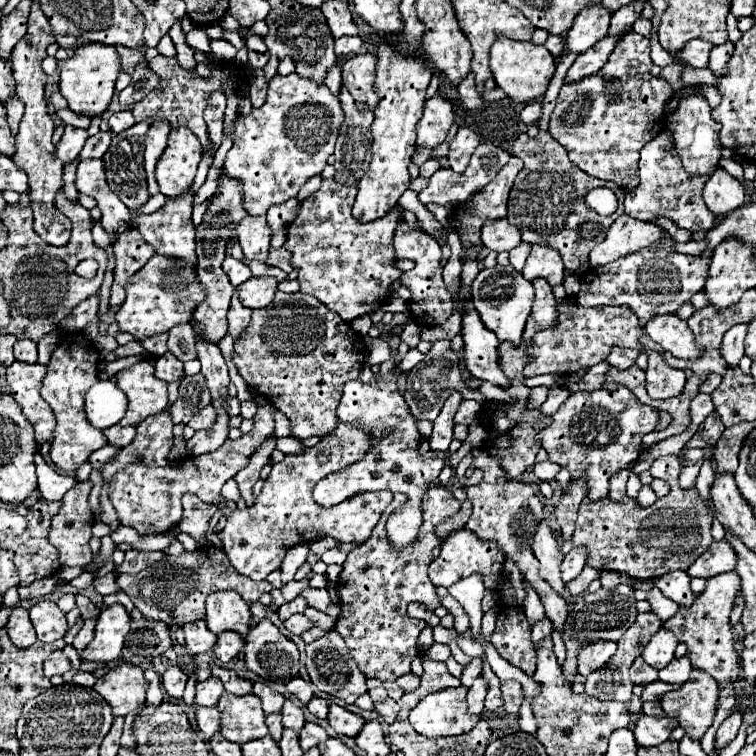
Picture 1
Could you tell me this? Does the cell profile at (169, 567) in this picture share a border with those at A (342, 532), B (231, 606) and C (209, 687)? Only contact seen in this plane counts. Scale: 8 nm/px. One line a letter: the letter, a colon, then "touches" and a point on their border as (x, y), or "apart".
A: touches (237, 570)
B: touches (224, 590)
C: apart

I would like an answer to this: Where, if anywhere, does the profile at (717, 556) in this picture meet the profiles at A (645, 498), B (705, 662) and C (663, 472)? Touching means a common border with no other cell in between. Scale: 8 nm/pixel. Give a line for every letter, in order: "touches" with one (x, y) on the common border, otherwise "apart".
A: apart
B: touches (720, 572)
C: touches (700, 556)

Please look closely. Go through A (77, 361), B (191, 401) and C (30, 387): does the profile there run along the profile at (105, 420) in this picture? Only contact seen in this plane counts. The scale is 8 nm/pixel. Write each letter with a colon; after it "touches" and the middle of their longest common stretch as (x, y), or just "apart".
A: touches (85, 411)
B: apart
C: apart

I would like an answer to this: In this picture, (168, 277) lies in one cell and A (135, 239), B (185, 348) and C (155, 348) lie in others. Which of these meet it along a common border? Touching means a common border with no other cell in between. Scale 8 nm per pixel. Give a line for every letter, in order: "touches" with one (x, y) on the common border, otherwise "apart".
A: touches (131, 275)
B: touches (177, 325)
C: touches (153, 334)

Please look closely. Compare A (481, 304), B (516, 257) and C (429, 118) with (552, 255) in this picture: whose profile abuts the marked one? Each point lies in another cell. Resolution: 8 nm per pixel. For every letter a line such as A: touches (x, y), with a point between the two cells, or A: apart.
A: touches (525, 277)
B: touches (526, 258)
C: apart

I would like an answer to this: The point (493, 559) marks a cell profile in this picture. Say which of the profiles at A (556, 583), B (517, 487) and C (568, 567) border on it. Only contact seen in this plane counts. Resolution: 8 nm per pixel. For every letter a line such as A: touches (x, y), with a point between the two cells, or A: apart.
A: apart
B: touches (487, 540)
C: apart

